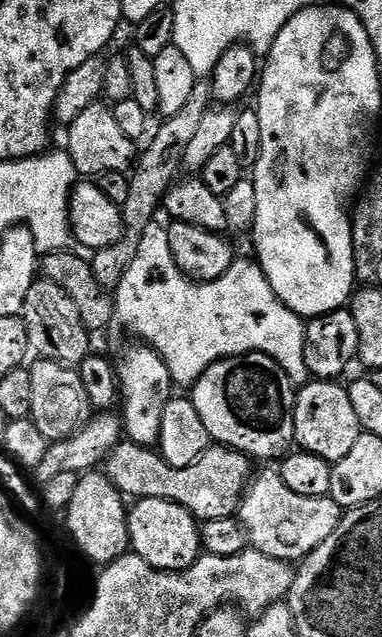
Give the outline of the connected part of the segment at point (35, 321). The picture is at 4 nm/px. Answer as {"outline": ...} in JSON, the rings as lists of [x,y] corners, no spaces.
{"outline":[[[43,277],[26,293],[26,305],[22,316],[28,334],[28,345],[33,356],[49,359],[55,363],[63,363],[69,369],[79,368],[88,354],[93,350],[88,326],[82,321],[82,313],[78,313],[78,305],[70,301],[70,293],[54,281]]]}

